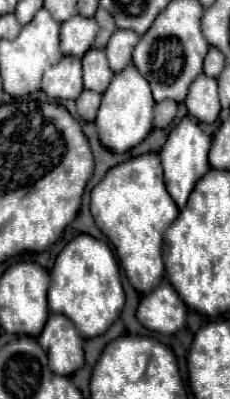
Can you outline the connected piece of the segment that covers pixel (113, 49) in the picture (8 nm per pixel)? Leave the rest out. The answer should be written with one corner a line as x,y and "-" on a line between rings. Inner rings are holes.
117,29
111,35
111,39
105,47
105,53
107,53
109,65
115,73
119,73
123,67
127,67
131,63
131,53
135,49
135,43
139,43
139,35
135,31

